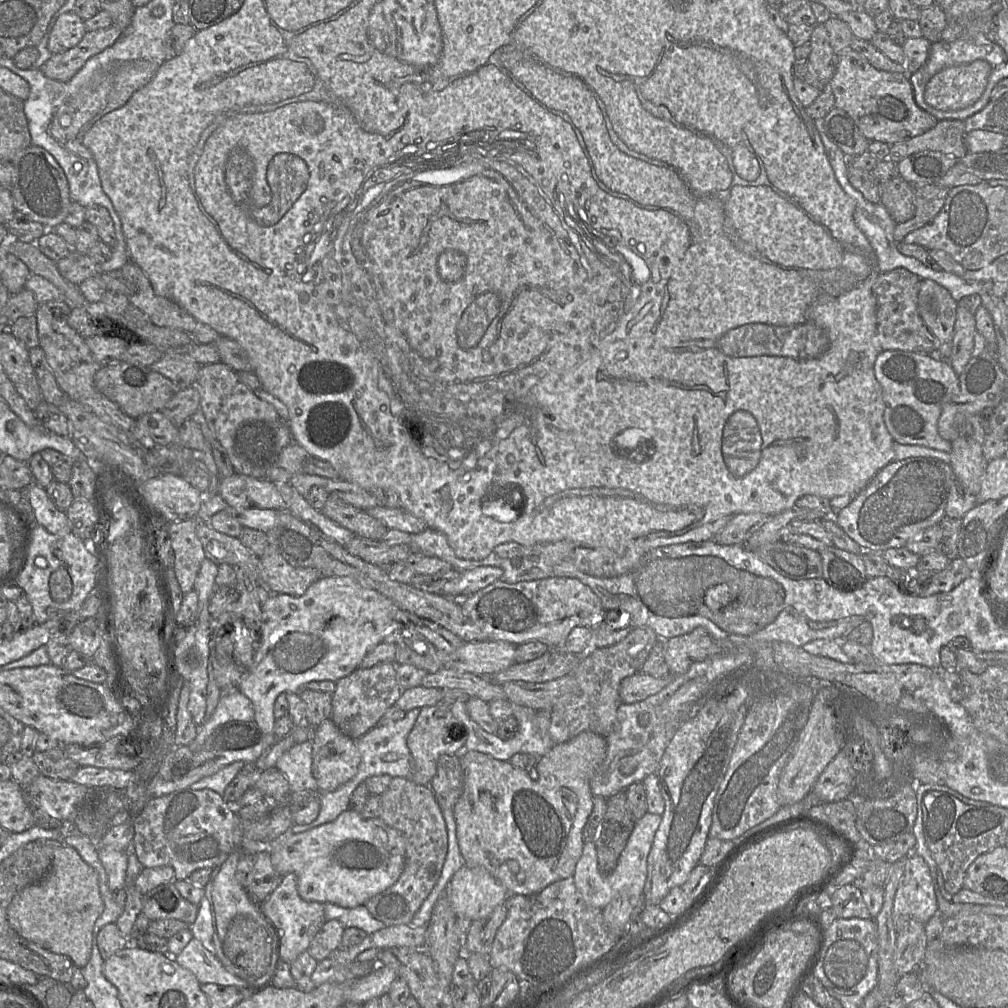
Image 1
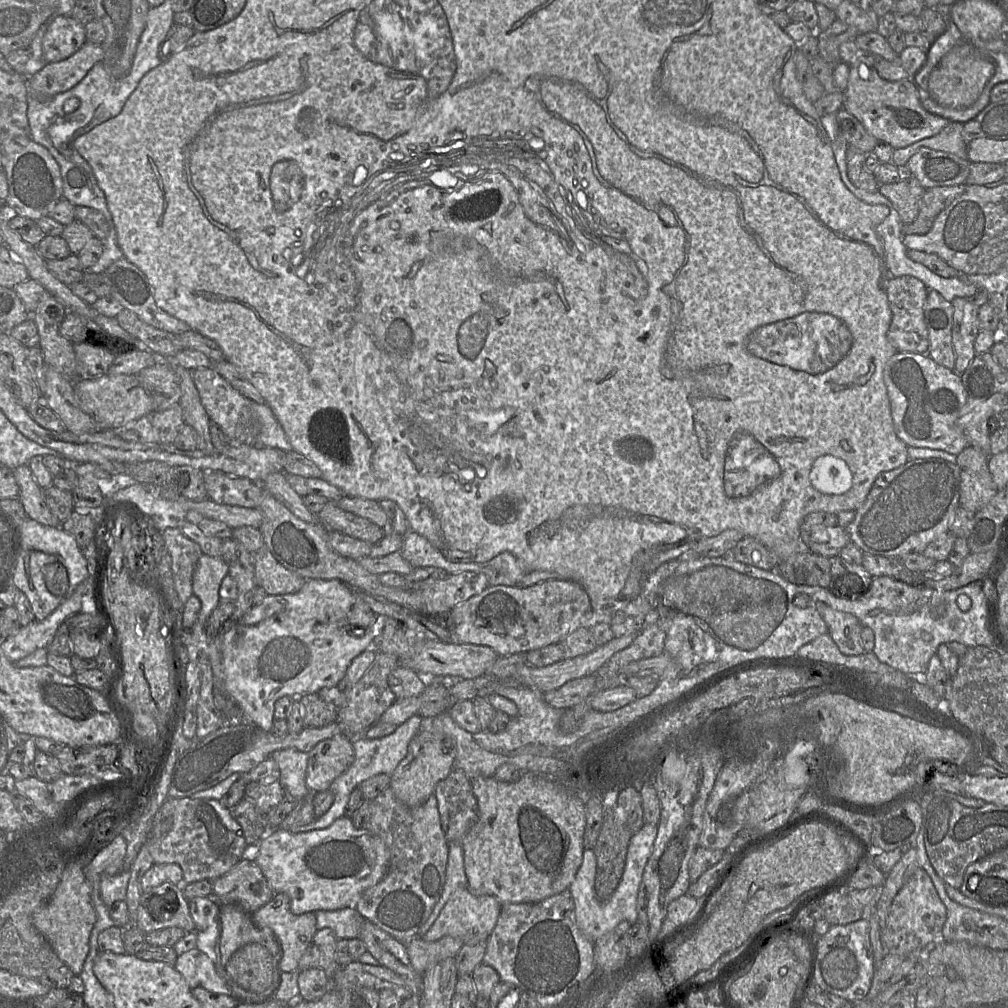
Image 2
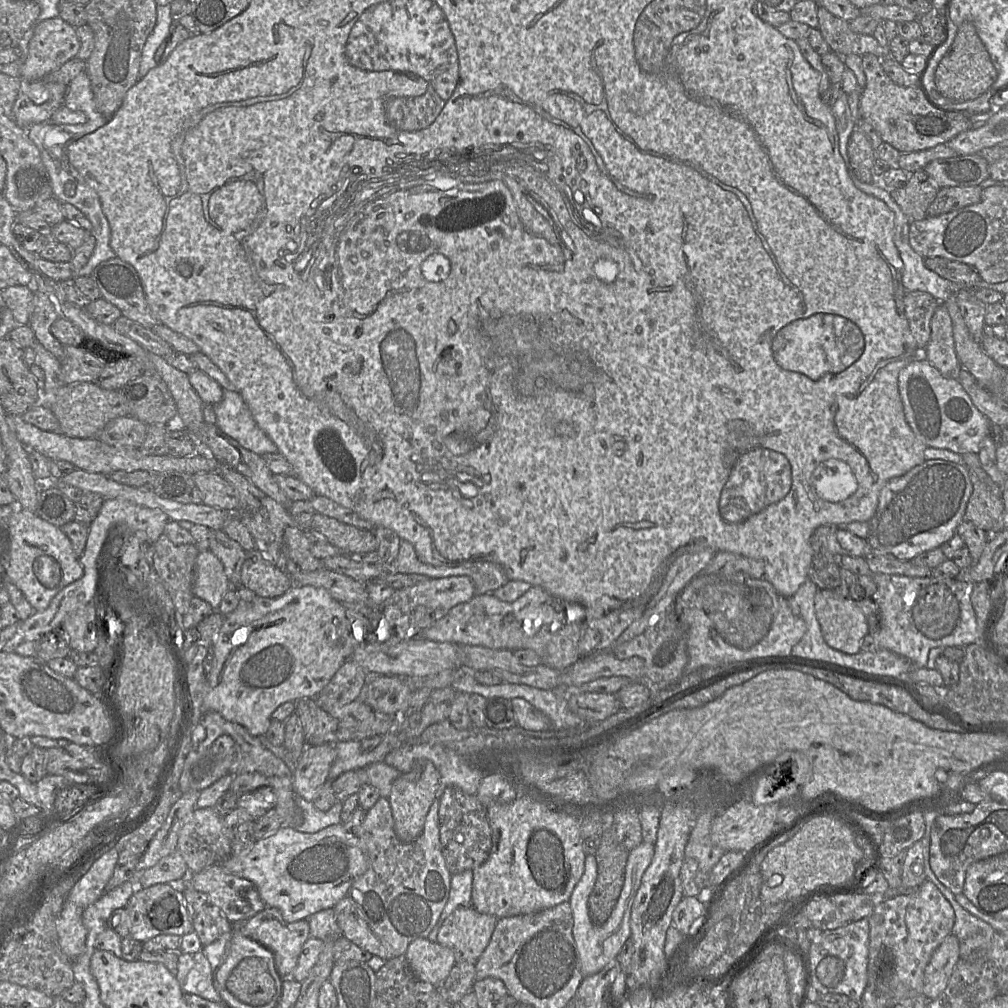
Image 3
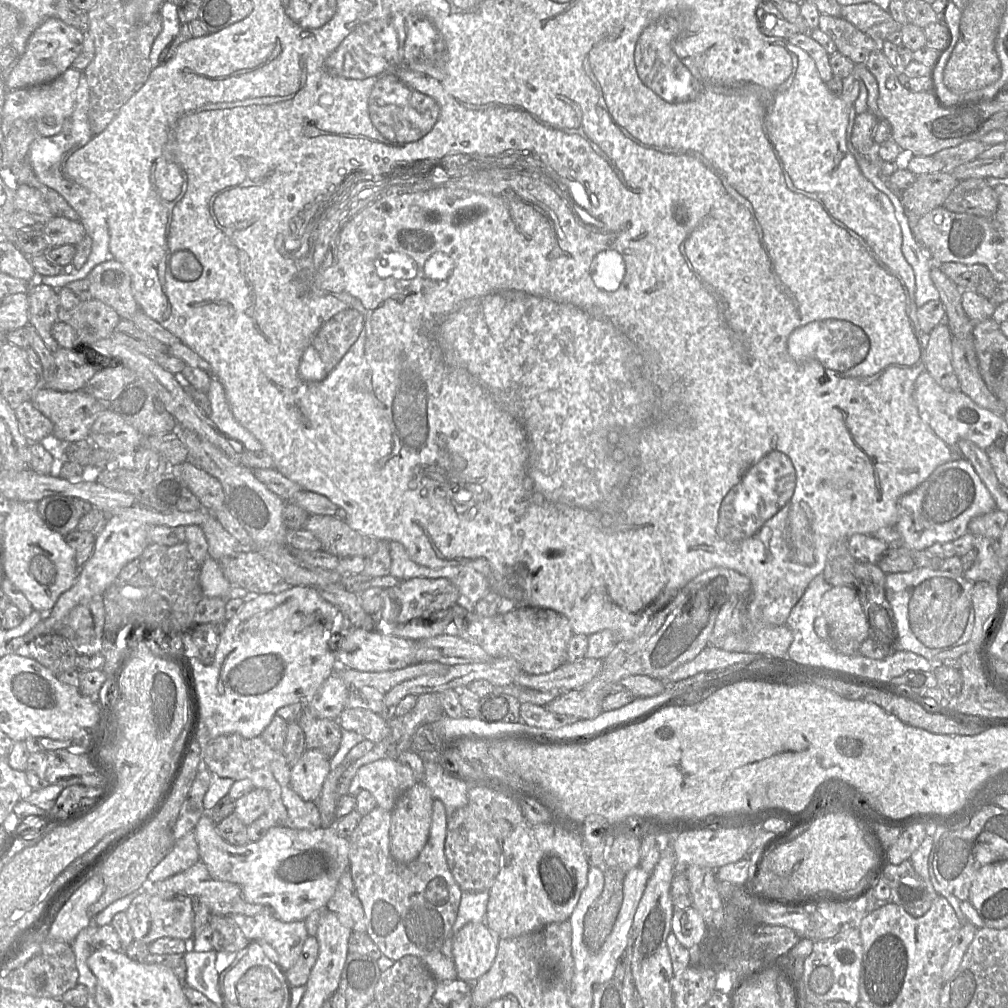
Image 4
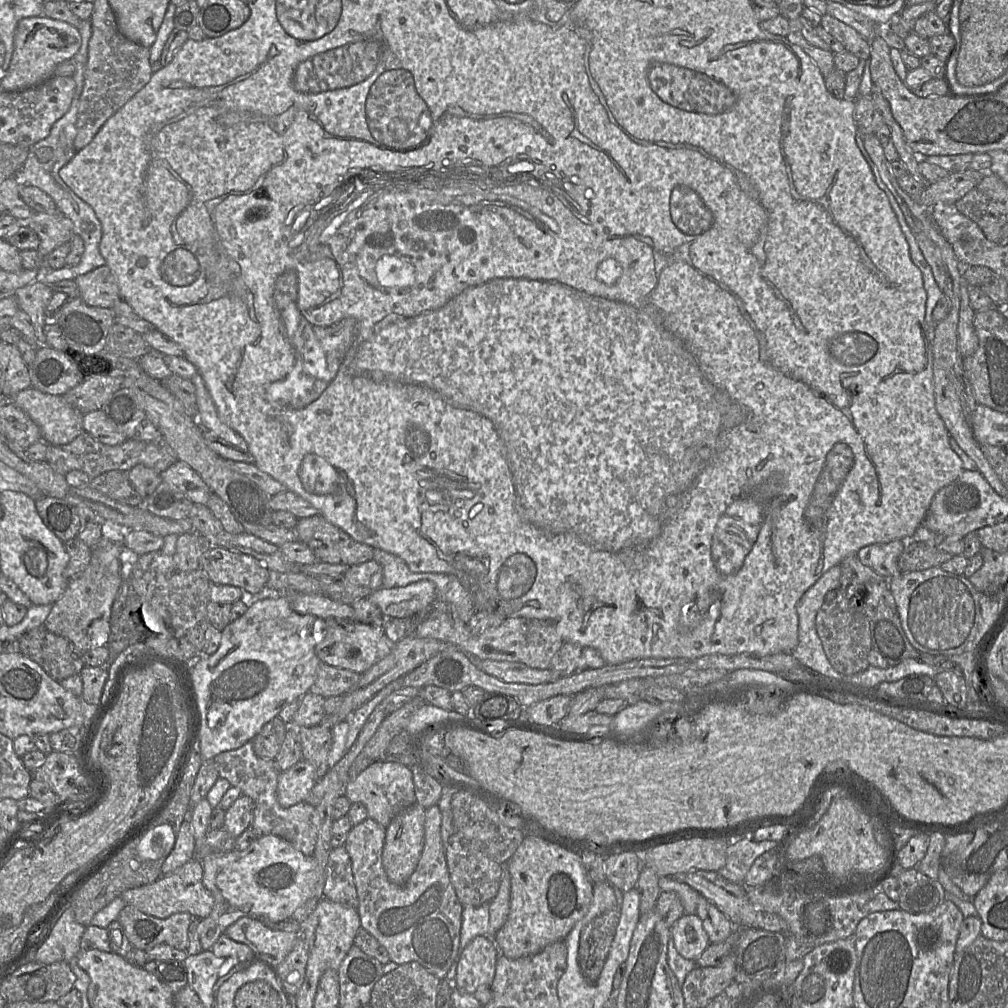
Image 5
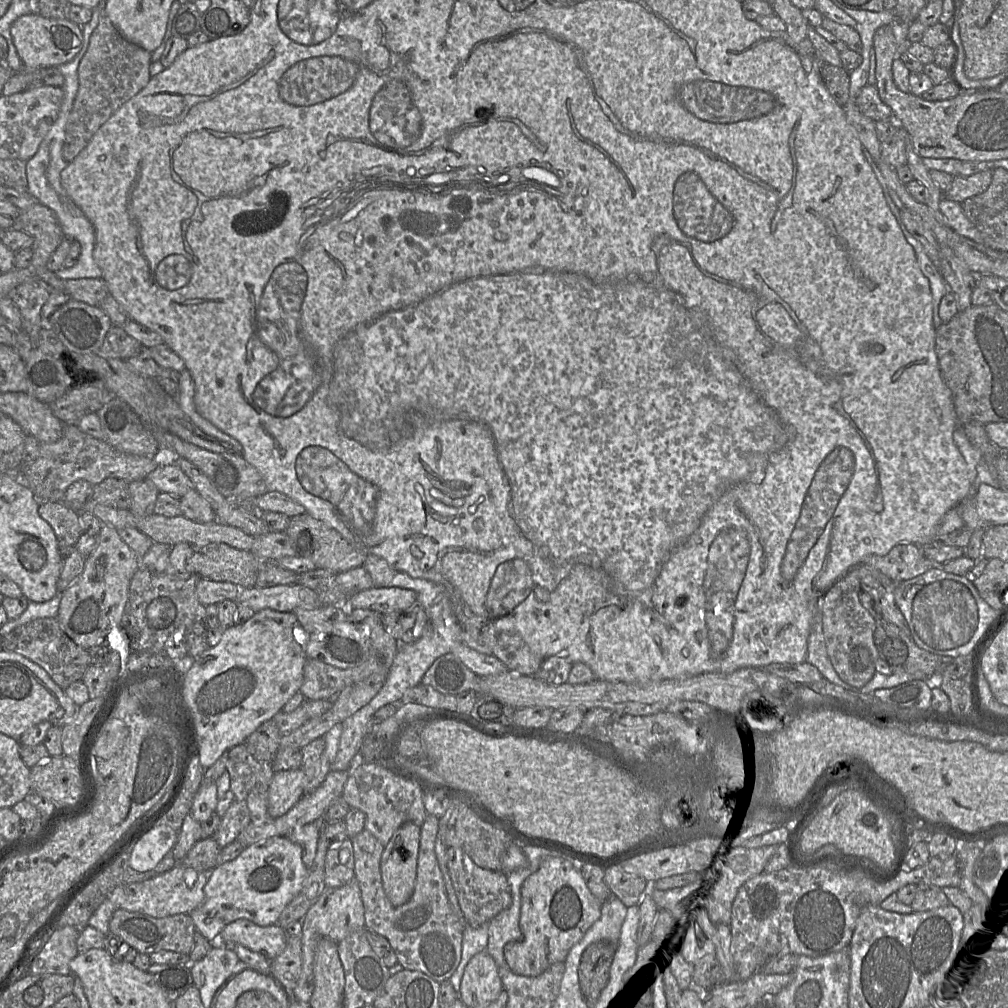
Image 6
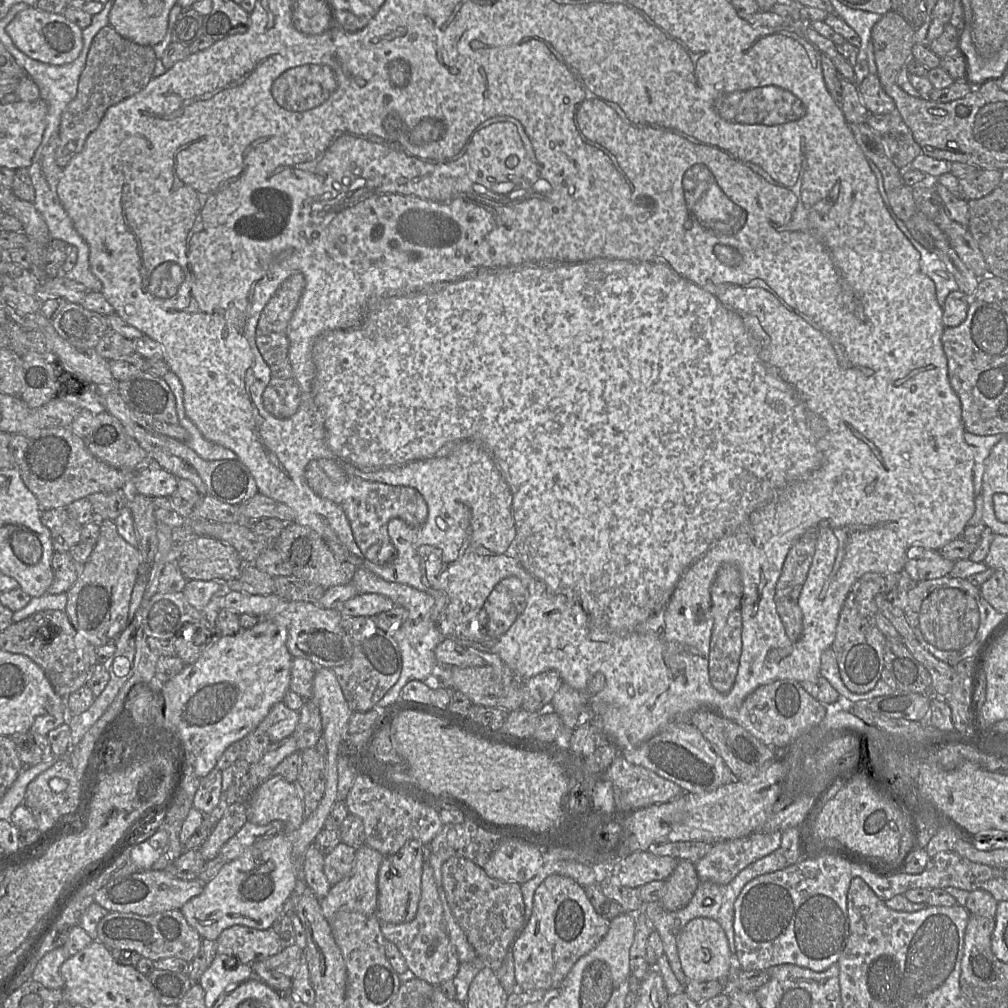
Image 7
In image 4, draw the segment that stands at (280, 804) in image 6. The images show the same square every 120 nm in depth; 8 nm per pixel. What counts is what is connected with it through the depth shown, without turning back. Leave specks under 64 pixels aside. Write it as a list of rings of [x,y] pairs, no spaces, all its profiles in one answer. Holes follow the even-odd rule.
[[[306,749],[299,761],[291,767],[290,786],[304,801],[314,802],[330,773],[330,759],[316,749]]]

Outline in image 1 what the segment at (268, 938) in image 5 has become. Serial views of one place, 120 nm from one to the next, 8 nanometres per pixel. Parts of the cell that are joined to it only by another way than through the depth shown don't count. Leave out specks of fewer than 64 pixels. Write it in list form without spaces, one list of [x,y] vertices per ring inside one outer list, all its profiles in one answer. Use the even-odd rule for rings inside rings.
[[[294,873],[282,877],[280,885],[274,892],[257,906],[262,919],[279,936],[279,952],[283,962],[292,963],[302,952],[306,951],[325,924],[324,904],[303,900],[298,893],[298,878]]]

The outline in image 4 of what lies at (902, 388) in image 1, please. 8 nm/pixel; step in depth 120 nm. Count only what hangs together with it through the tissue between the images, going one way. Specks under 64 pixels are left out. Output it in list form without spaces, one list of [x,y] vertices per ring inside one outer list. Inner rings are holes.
[[[927,370],[923,371],[916,379],[914,399],[919,411],[934,433],[948,446],[955,446],[959,440],[965,439],[985,450],[993,446],[998,435],[1006,430],[1003,415],[980,407],[961,390],[945,390]]]

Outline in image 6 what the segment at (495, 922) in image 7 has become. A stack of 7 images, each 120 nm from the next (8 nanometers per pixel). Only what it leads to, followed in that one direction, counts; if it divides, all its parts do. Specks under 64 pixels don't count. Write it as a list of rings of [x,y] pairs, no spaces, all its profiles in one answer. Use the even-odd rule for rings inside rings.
[[[447,848],[447,867],[465,923],[471,927],[488,924],[491,919],[512,903],[511,890],[506,874],[477,866],[460,848]]]

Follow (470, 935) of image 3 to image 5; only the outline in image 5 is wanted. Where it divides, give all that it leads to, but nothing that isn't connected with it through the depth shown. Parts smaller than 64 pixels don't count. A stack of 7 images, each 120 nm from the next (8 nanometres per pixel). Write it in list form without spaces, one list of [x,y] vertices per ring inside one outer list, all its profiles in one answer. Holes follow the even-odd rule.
[[[485,936],[475,937],[459,955],[454,987],[468,994],[490,987],[496,961],[496,944]]]

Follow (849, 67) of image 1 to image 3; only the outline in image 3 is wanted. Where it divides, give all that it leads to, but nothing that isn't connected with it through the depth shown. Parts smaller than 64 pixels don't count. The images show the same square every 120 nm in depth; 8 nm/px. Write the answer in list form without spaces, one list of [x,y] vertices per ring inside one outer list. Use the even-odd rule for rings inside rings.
[[[873,54],[862,56],[862,67],[866,86],[861,92],[859,102],[861,119],[869,121],[883,142],[889,143],[901,153],[926,150],[946,143],[959,133],[978,125],[985,118],[938,108],[917,86],[903,87],[895,84],[885,73],[881,59]]]

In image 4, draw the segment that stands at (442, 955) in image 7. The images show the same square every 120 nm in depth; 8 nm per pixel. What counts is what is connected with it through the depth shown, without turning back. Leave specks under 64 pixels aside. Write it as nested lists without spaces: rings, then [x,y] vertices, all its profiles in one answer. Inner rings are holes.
[[[433,799],[432,802],[432,815],[431,815],[431,826],[429,831],[429,837],[426,845],[419,854],[419,856],[410,863],[400,864],[396,862],[390,853],[390,821],[391,813],[376,806],[370,813],[361,817],[360,822],[357,827],[348,837],[349,841],[349,871],[351,873],[352,881],[355,887],[357,897],[359,898],[365,915],[366,932],[374,944],[379,948],[380,952],[387,958],[393,960],[394,962],[401,959],[404,956],[412,955],[422,959],[424,956],[431,952],[440,951],[443,944],[448,938],[453,937],[453,925],[457,919],[458,909],[461,901],[462,891],[458,884],[455,882],[449,868],[447,865],[446,857],[444,854],[444,843],[446,838],[446,828],[447,828],[447,816],[445,812],[445,807],[443,803],[438,799]]]

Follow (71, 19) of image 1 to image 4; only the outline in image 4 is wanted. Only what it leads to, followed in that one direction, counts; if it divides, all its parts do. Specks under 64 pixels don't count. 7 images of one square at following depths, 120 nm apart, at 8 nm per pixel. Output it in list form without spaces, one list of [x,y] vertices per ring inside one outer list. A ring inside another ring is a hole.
[[[51,17],[45,20],[29,37],[26,45],[26,50],[19,57],[17,66],[13,69],[7,79],[4,80],[4,85],[7,91],[28,88],[49,83],[55,80],[58,76],[64,73],[71,67],[75,58],[79,55],[83,46],[83,31],[65,24],[56,17]]]

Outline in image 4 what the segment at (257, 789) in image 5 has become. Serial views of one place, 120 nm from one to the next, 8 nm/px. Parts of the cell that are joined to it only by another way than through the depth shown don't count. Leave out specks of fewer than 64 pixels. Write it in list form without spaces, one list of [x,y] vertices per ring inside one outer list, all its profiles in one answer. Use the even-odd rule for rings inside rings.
[[[240,734],[220,735],[210,739],[202,751],[202,766],[214,777],[231,778],[234,781],[250,779],[254,788],[266,789],[269,804],[264,813],[275,826],[312,831],[321,827],[320,814],[313,802],[304,801],[290,786],[291,766],[282,752],[273,750],[261,736],[244,738]]]

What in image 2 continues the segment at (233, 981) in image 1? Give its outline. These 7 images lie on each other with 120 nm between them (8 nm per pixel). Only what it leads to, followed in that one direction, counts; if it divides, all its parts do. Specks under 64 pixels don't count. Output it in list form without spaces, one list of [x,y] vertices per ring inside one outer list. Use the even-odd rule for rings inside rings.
[[[196,947],[178,955],[174,967],[191,989],[202,987],[213,993],[233,996],[211,959]]]

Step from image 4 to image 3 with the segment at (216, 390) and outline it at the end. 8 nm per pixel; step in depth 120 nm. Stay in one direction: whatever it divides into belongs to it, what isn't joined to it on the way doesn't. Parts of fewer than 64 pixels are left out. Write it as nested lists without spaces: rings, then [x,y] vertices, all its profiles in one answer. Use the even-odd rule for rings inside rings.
[[[224,390],[220,402],[213,405],[217,427],[242,447],[256,454],[278,452],[274,442],[258,427],[237,391]]]

